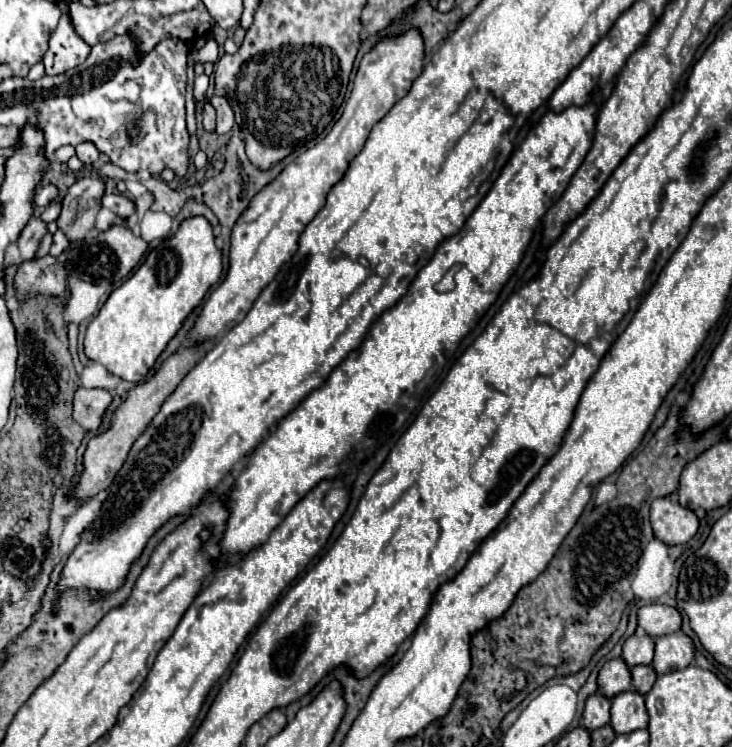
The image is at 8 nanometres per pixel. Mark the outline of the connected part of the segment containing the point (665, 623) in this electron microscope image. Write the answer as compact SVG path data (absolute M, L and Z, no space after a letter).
M651 604L637 610L637 626L645 630L651 638L673 634L681 628L681 614L673 606Z

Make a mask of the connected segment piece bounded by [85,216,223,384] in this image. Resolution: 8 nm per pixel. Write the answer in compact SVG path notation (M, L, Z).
M203 216L183 220L179 224L179 230L171 238L165 238L157 248L153 248L147 254L145 262L133 272L133 276L109 294L99 314L87 326L85 354L93 362L103 364L111 374L127 382L139 384L147 376L149 368L155 364L157 356L163 352L167 342L177 334L189 312L203 300L207 290L219 282L221 268L221 250L215 246L215 236L209 220Z

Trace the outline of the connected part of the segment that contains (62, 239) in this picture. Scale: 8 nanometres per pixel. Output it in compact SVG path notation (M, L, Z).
M59 230L53 234L53 246L51 246L51 250L49 250L49 254L51 256L57 256L57 254L61 254L63 250L66 250L70 245L70 242L67 240L65 234L61 234Z

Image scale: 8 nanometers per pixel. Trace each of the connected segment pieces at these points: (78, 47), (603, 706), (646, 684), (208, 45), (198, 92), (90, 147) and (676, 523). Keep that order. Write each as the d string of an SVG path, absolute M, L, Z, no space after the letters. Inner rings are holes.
M63 12L55 32L49 38L49 50L43 58L45 72L49 76L63 74L69 68L83 64L89 52L91 52L91 46L75 32L69 12Z
M593 694L585 702L585 712L583 712L583 728L585 730L597 730L601 726L609 724L609 708L611 700L603 698L603 694Z
M633 666L631 668L631 682L639 694L647 694L651 690L651 686L655 684L655 680L657 680L657 674L655 674L655 670L651 670L651 666Z
M207 40L203 48L195 50L195 62L217 62L219 58L219 50L217 50L217 42L215 40Z
M197 76L195 78L195 102L197 104L203 104L203 98L205 98L205 92L209 88L209 78L207 76Z
M81 142L77 146L77 158L83 162L83 164L93 164L97 158L99 158L99 150L95 148L93 142Z
M663 496L653 500L651 504L651 526L659 540L667 542L669 546L675 546L685 544L695 536L699 520L693 510L683 508L669 496Z

